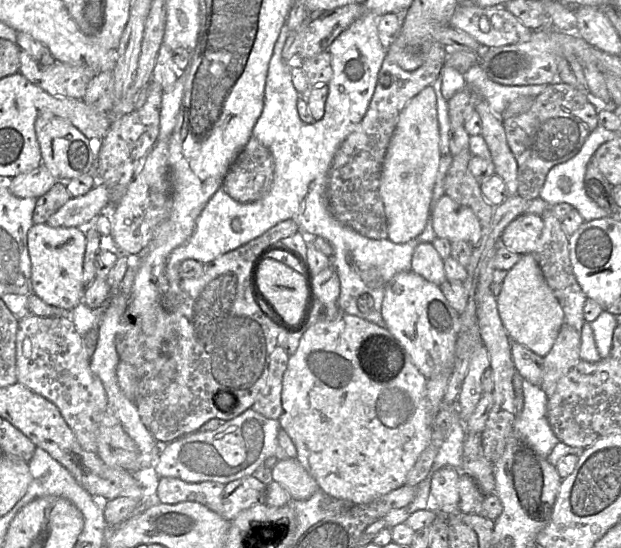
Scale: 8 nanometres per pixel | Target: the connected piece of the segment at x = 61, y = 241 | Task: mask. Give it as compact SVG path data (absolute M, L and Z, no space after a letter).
M46 223L33 224L27 235L27 248L31 262L32 292L45 304L69 313L83 302L83 260L86 248L84 228L51 227Z

